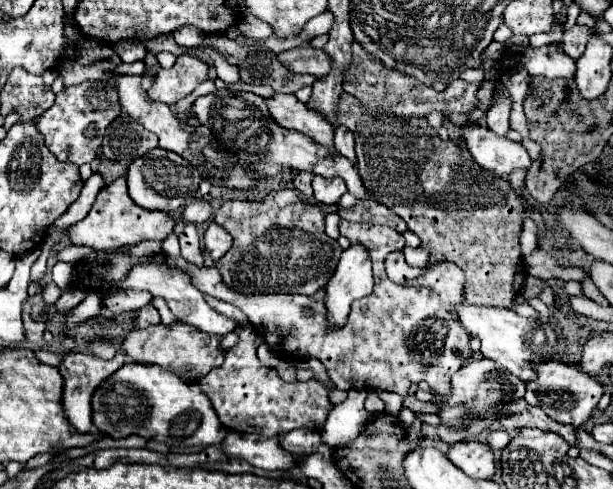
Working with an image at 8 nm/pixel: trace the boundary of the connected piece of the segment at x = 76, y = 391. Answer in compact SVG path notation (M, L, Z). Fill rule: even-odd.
M66 354L62 358L62 364L60 364L60 372L62 372L62 378L64 378L64 396L62 396L62 402L64 402L64 410L66 410L66 416L68 420L72 422L72 426L80 432L88 432L94 428L92 424L92 406L90 406L90 398L94 396L94 390L110 376L114 374L120 366L124 364L124 354L116 354L112 360L98 360L96 356L92 354Z

